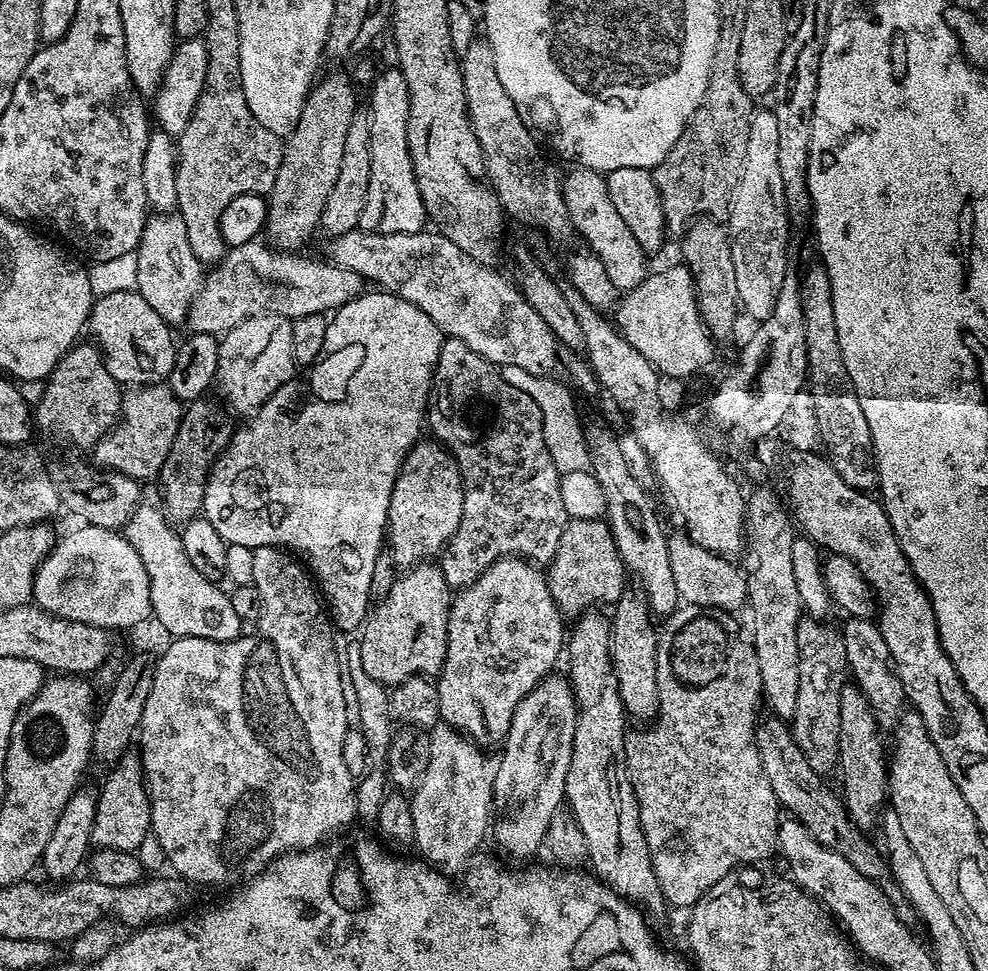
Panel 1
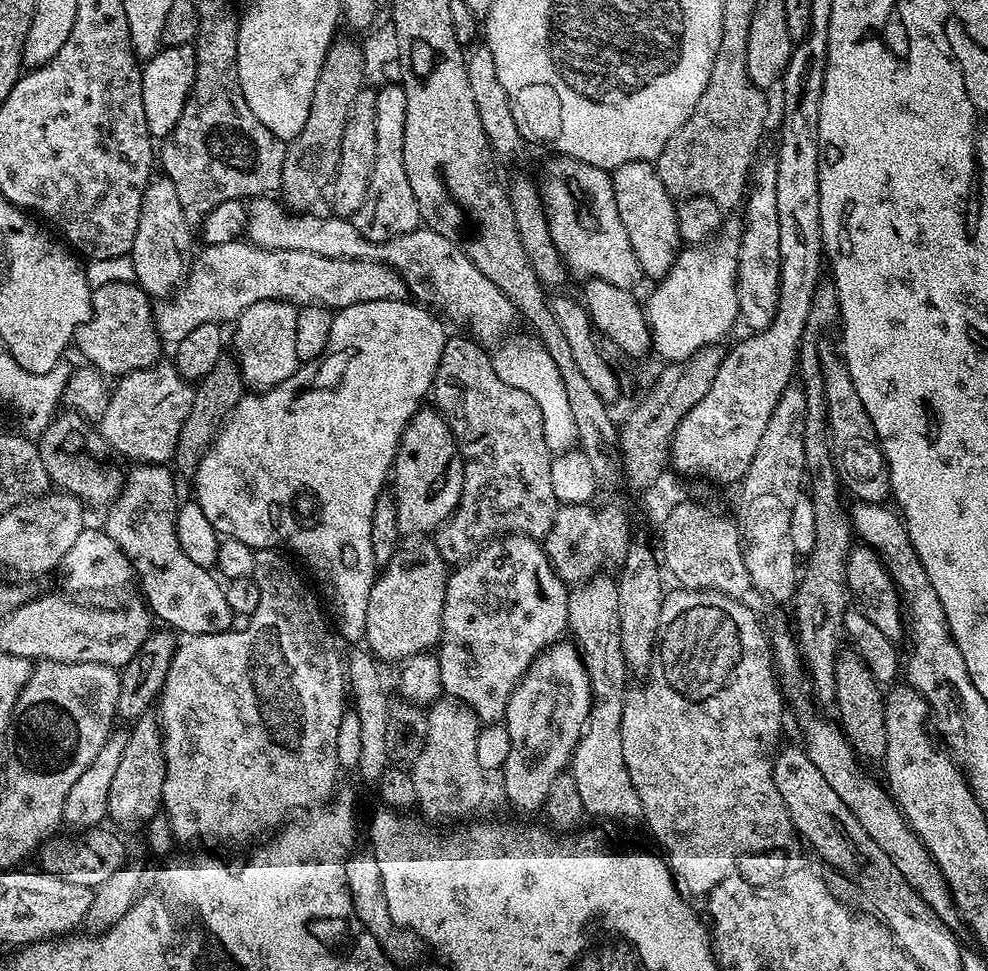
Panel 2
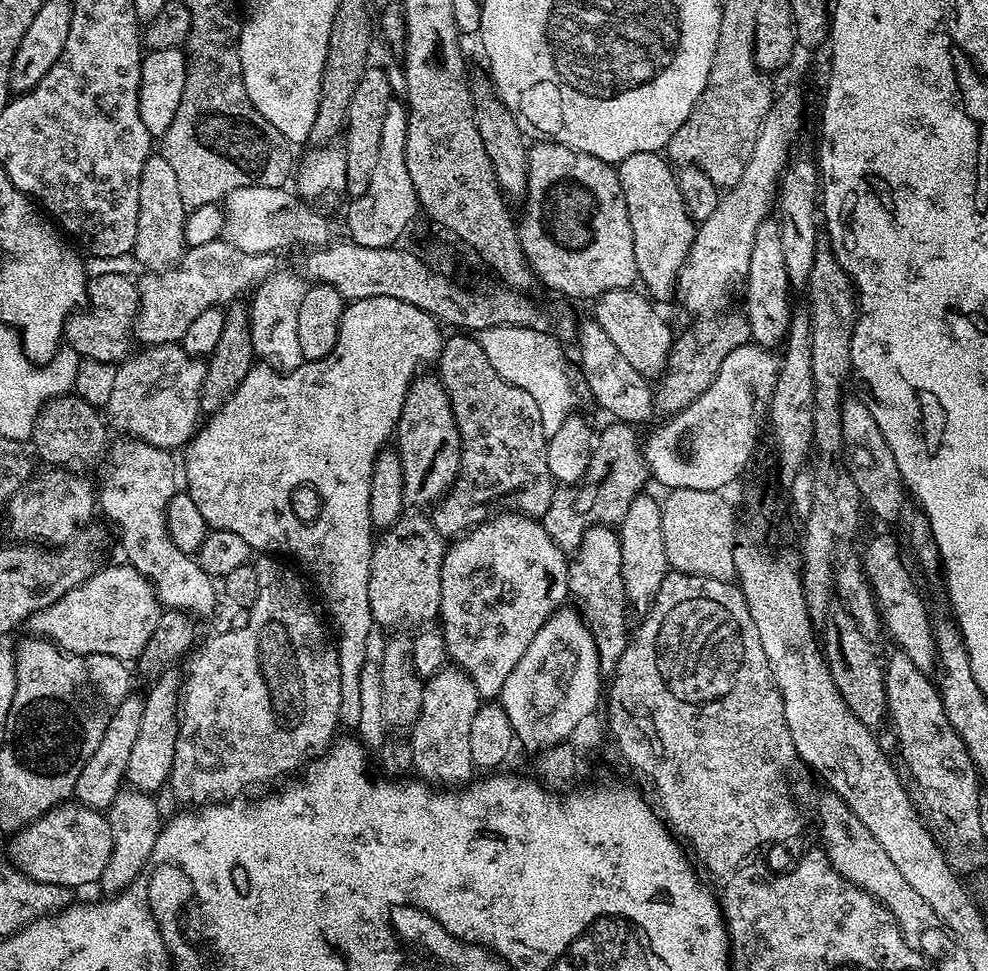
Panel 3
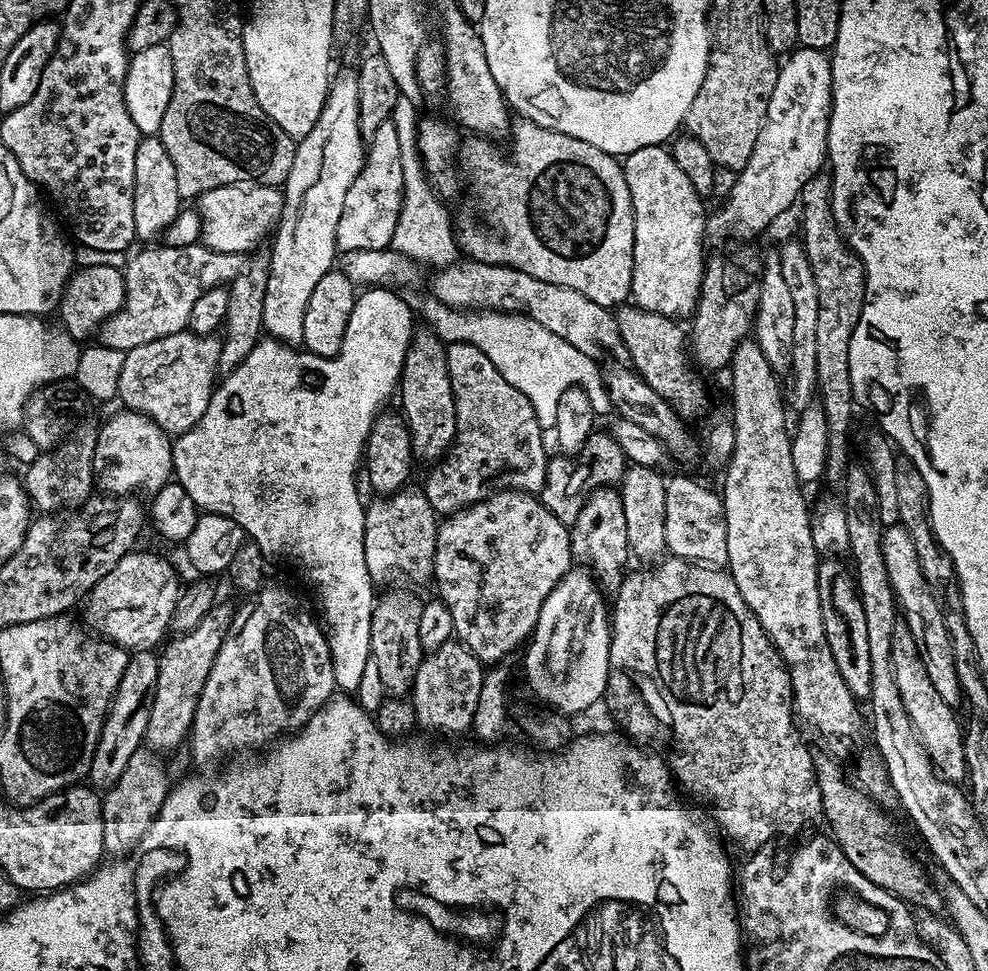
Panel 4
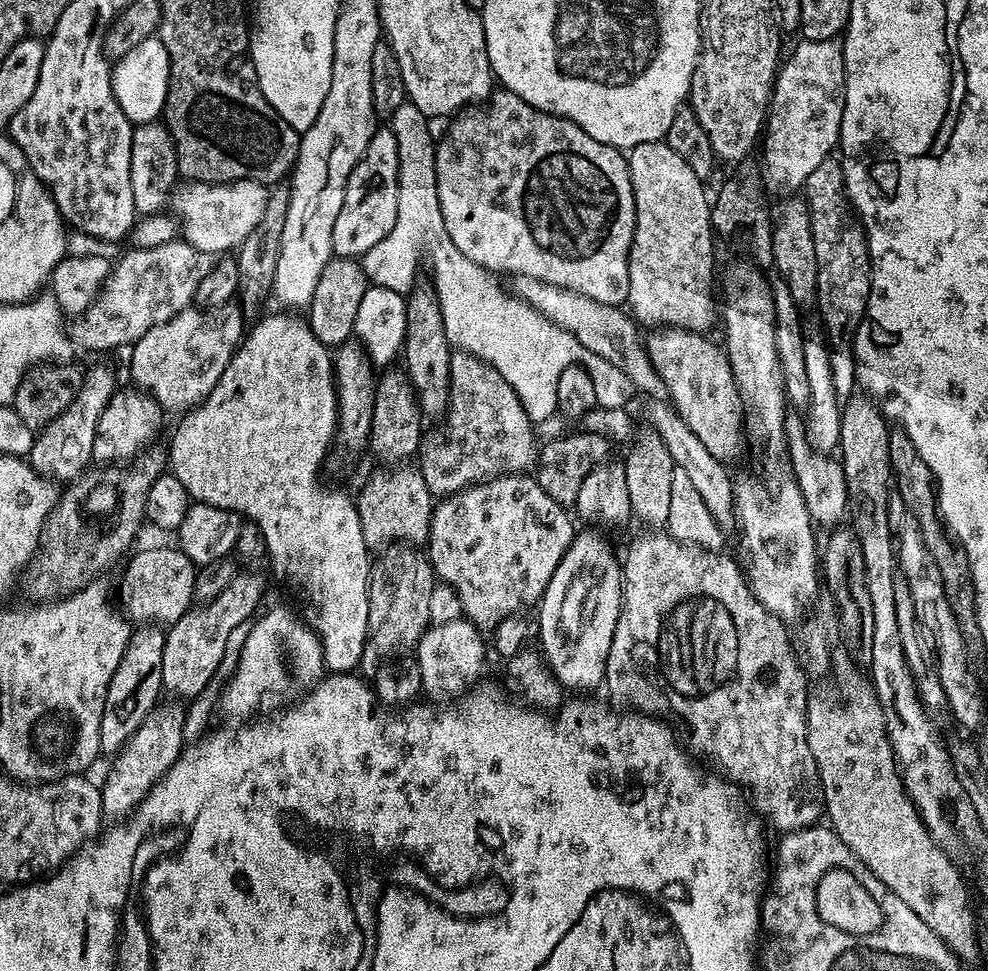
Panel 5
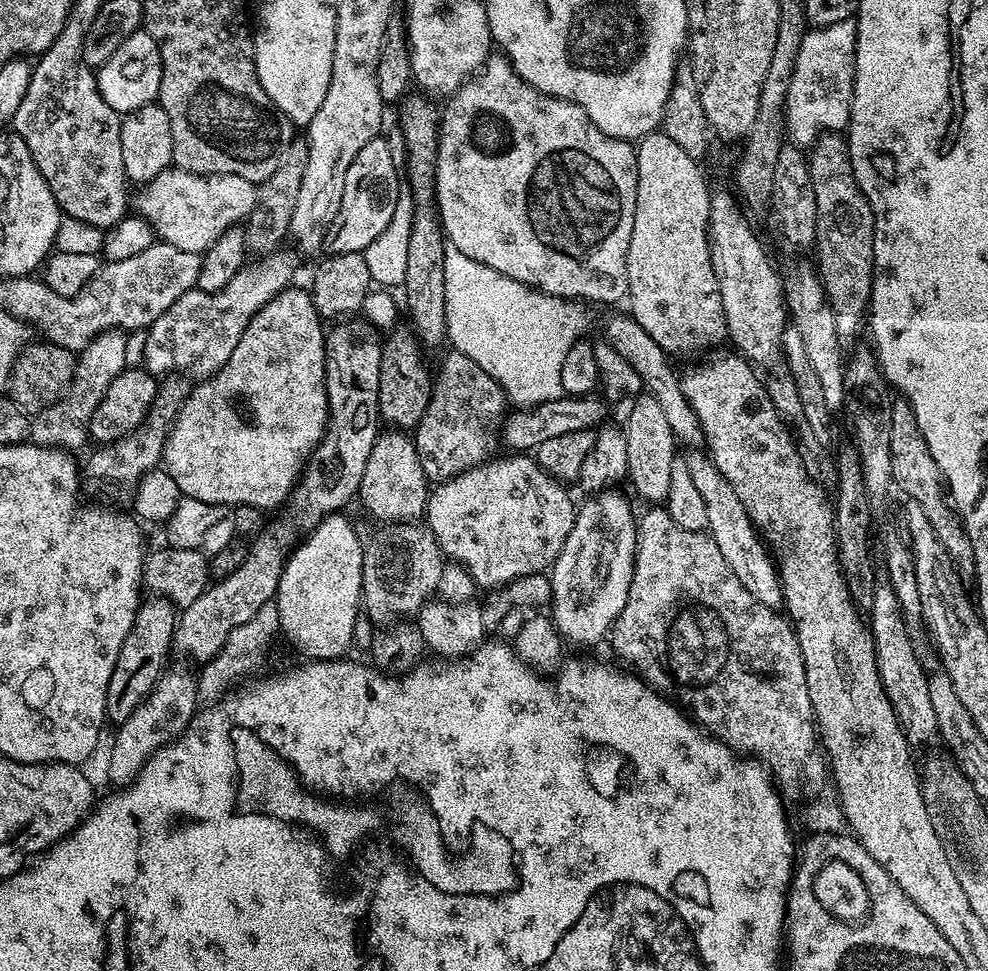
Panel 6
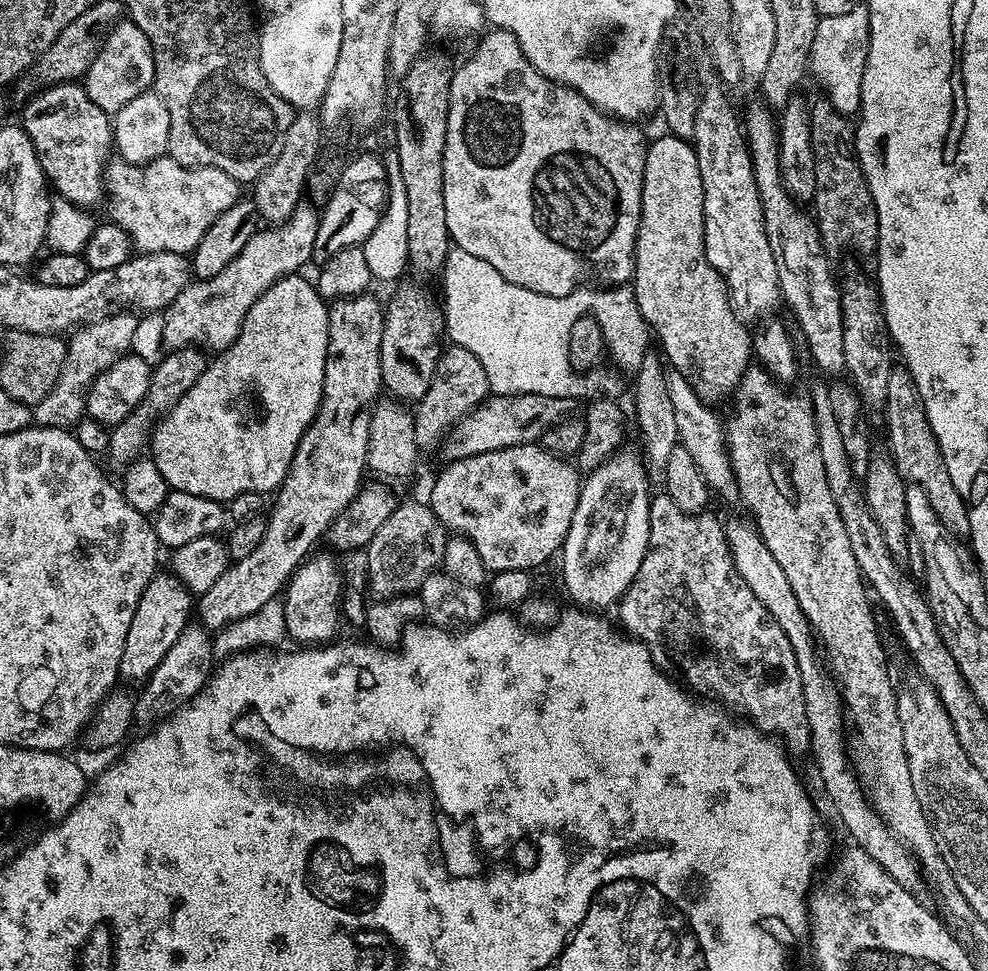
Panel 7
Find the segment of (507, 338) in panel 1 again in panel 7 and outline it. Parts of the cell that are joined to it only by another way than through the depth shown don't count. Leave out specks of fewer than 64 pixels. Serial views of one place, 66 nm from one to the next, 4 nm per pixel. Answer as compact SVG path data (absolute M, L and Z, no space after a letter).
M169 155L159 156L157 160L151 160L149 164L127 164L124 159L112 158L108 161L108 167L104 169L104 182L107 193L110 195L110 204L112 200L112 216L111 223L117 224L122 230L128 232L129 238L132 240L135 251L143 254L146 252L182 252L190 254L202 242L202 234L206 234L206 230L210 230L210 226L217 220L226 210L230 210L236 205L236 201L241 199L241 185L234 178L230 178L230 174L226 174L217 168L187 168L178 162L174 162Z

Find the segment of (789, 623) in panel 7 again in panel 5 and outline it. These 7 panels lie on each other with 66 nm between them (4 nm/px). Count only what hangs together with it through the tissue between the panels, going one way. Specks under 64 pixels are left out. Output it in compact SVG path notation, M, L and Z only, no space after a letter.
M649 399L648 420L651 431L656 432L662 442L666 442L666 450L670 450L670 458L676 463L677 468L681 468L690 478L692 485L699 491L700 497L706 502L706 507L713 515L714 521L723 530L736 528L736 507L734 506L734 483L733 473L728 473L729 465L723 460L714 458L706 446L702 446L702 441L698 439L698 434L686 426L684 419L676 413L676 409L671 403L663 400Z

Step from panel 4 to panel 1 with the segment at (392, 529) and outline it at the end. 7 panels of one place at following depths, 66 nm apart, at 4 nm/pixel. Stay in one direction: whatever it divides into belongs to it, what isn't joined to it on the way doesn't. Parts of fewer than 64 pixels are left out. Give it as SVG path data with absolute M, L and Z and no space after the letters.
M425 562L397 575L386 598L362 625L362 663L374 682L395 686L413 678L435 677L443 669L453 595L439 563Z

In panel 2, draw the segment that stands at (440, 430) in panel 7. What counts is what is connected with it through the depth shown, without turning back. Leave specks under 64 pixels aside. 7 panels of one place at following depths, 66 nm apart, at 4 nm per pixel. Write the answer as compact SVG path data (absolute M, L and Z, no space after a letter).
M449 335L438 362L436 378L432 381L432 392L436 396L435 407L447 420L464 456L462 498L458 502L456 513L434 533L436 549L449 566L459 566L464 561L471 560L481 546L497 538L513 534L533 538L547 537L550 526L554 526L558 507L554 485L550 483L550 466L554 454L546 446L542 410L538 410L538 402L534 402L526 390L517 390L502 382L502 378L498 378L498 370L494 370L492 357L485 345L471 335L463 335Z

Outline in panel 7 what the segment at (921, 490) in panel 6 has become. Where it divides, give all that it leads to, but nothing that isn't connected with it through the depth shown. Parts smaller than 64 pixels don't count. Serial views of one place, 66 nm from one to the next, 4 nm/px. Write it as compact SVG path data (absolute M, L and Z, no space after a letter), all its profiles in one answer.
M903 366L893 367L890 386L886 386L886 402L882 415L888 423L888 448L892 451L890 459L896 468L896 473L909 485L923 490L934 514L938 514L938 522L942 522L949 536L970 537L968 505L962 494L954 490L954 482L950 482L950 474L944 465L938 442L930 430L924 404L920 401L916 385L912 383L912 375Z

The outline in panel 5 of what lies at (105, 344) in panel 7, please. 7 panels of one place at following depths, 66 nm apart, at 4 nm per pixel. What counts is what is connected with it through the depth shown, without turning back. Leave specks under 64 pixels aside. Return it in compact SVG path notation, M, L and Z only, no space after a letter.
M96 364L89 372L83 373L80 388L76 396L58 418L54 418L45 428L39 429L36 441L32 444L30 463L35 472L39 472L53 481L68 480L75 482L89 471L93 463L94 434L98 430L98 418L102 418L102 410L106 410L106 402L118 391L116 376L104 364Z

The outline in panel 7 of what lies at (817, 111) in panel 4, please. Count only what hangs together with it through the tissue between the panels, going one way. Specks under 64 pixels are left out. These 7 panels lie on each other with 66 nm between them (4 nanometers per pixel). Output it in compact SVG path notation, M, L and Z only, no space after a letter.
M857 6L837 17L821 16L814 42L808 55L808 72L820 83L823 95L837 112L852 118L859 113L862 94L862 74L866 70L868 53L868 10Z

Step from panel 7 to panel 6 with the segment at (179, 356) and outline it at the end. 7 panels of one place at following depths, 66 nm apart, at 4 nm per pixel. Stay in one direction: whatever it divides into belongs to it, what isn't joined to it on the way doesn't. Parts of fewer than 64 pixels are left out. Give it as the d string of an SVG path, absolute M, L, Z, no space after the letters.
M169 374L163 377L156 389L154 402L142 423L121 440L99 445L95 449L97 452L85 464L83 461L83 491L92 492L97 488L102 495L117 500L112 501L117 505L127 505L138 490L138 482L142 482L144 475L163 461L166 438L178 418L180 407L186 402L193 387L193 381L183 374Z

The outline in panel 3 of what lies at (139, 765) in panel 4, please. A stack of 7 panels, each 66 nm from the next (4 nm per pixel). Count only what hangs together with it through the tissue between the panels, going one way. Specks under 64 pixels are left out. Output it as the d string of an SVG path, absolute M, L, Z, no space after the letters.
M122 790L114 798L114 802L106 815L110 834L112 835L112 849L110 862L106 862L106 870L100 875L98 888L104 894L119 894L137 883L136 875L148 868L148 859L154 850L154 842L158 838L162 827L160 808L155 804L153 797L146 792Z

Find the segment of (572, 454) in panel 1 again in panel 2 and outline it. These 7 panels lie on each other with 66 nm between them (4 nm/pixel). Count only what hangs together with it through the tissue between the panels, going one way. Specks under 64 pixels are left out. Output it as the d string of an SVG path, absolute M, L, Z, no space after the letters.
M511 339L497 343L491 353L492 365L494 370L498 370L498 378L502 378L502 382L514 386L517 390L526 390L526 394L530 394L530 398L538 402L538 410L542 410L542 430L546 434L546 446L553 454L573 451L577 443L574 414L570 414L566 386L562 386L562 377L558 374L558 367L539 339Z

